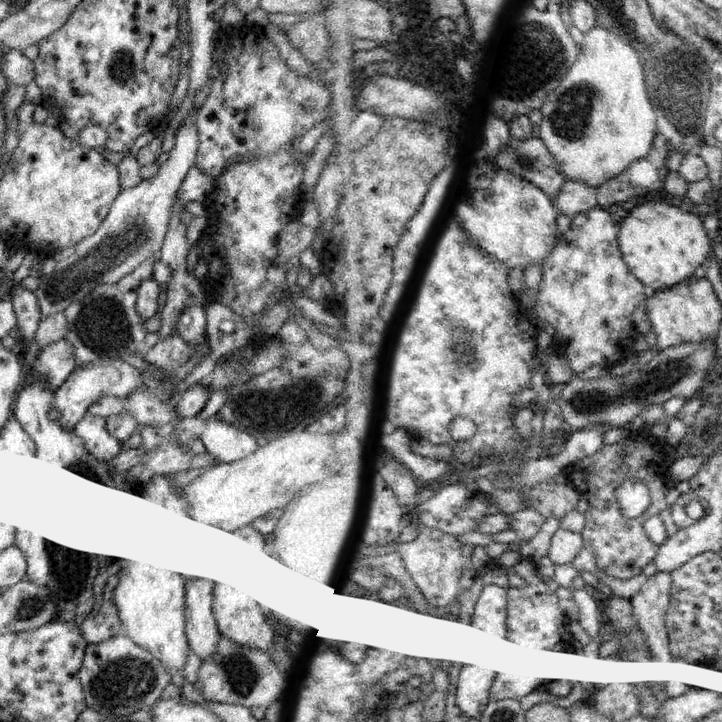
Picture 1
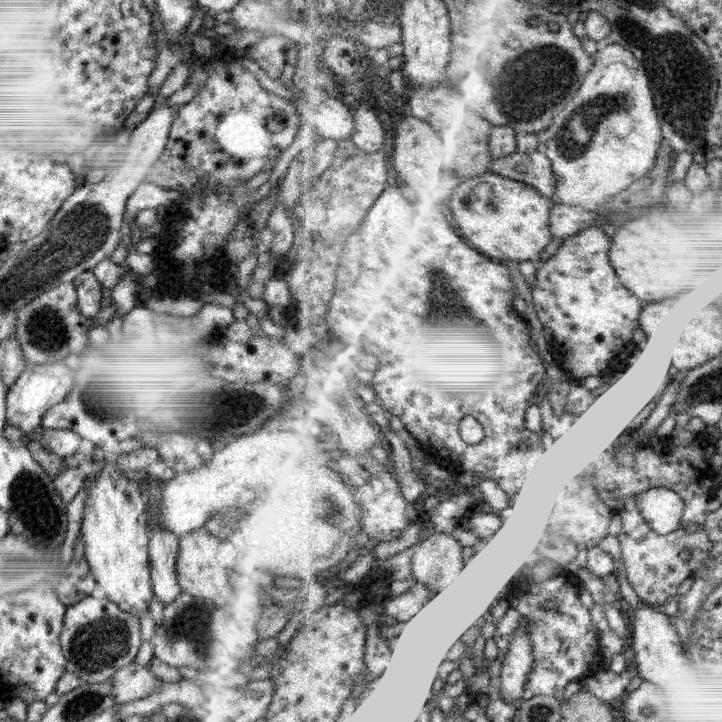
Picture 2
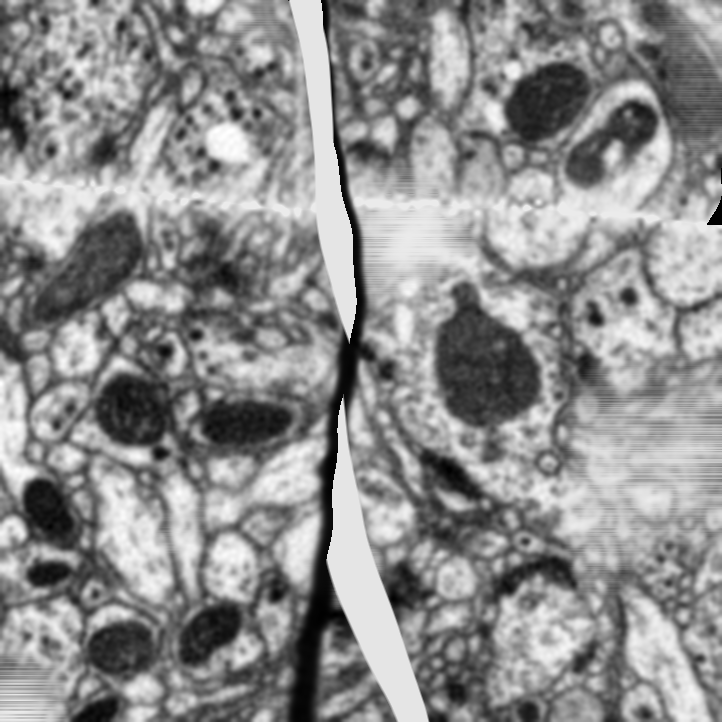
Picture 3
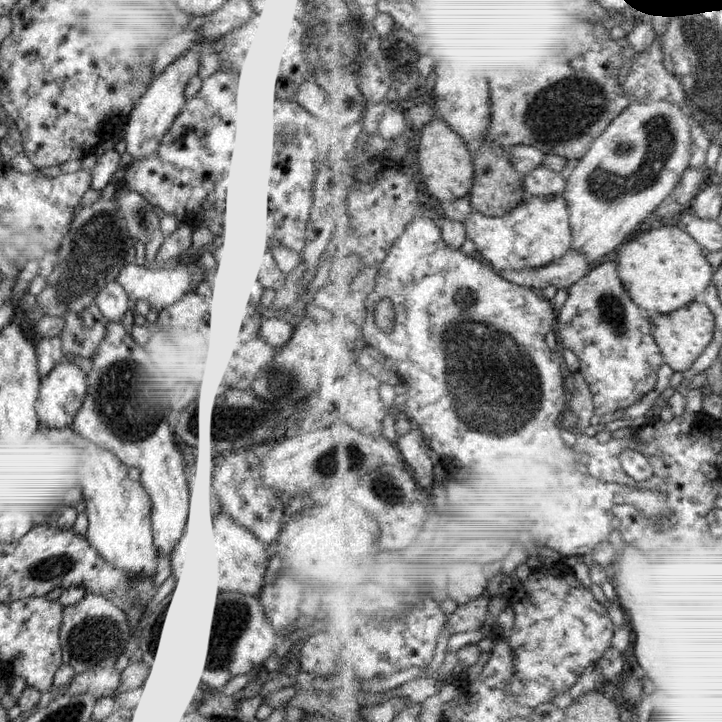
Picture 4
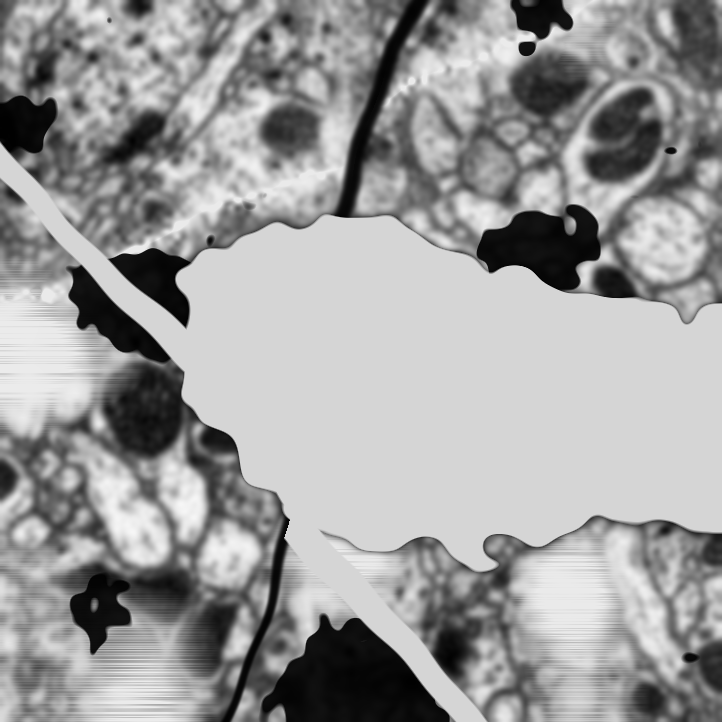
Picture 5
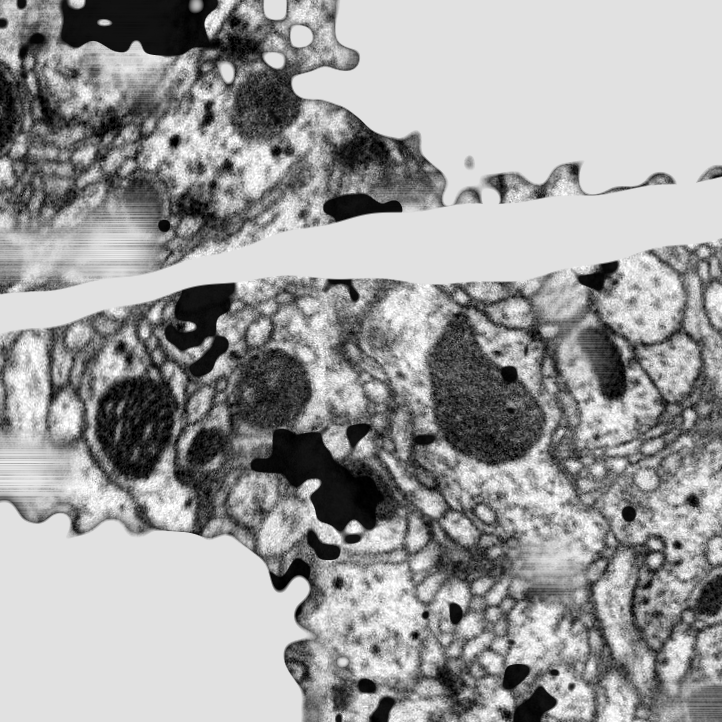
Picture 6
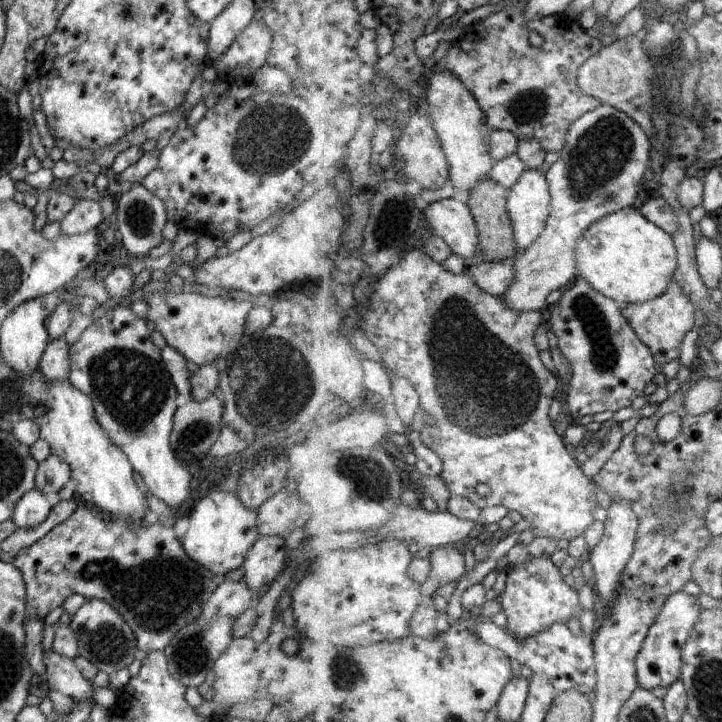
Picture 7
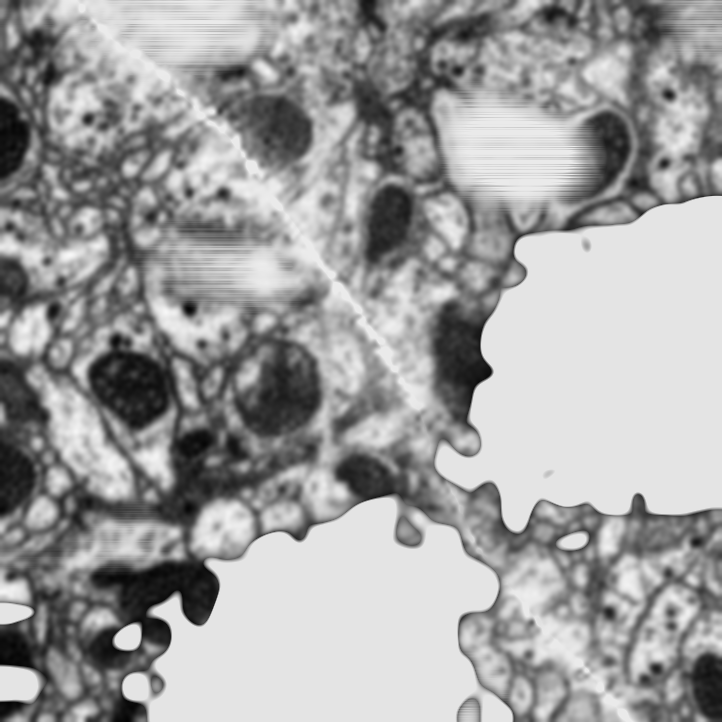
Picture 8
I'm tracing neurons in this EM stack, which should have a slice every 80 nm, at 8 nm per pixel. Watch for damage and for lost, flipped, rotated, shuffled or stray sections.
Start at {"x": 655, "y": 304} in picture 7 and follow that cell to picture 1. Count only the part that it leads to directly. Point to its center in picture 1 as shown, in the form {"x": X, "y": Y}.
{"x": 692, "y": 311}

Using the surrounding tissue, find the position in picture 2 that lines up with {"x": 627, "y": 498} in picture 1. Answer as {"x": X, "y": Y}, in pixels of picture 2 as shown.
{"x": 661, "y": 513}

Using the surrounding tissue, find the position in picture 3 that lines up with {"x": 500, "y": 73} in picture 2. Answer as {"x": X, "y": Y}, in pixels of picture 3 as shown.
{"x": 517, "y": 94}

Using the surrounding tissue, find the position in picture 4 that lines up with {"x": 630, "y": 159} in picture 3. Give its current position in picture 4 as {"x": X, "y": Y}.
{"x": 649, "y": 170}

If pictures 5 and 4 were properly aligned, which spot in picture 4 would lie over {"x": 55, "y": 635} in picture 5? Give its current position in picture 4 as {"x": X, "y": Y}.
{"x": 27, "y": 624}

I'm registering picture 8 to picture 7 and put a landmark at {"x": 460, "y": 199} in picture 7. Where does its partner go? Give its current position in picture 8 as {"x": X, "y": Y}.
{"x": 455, "y": 192}

